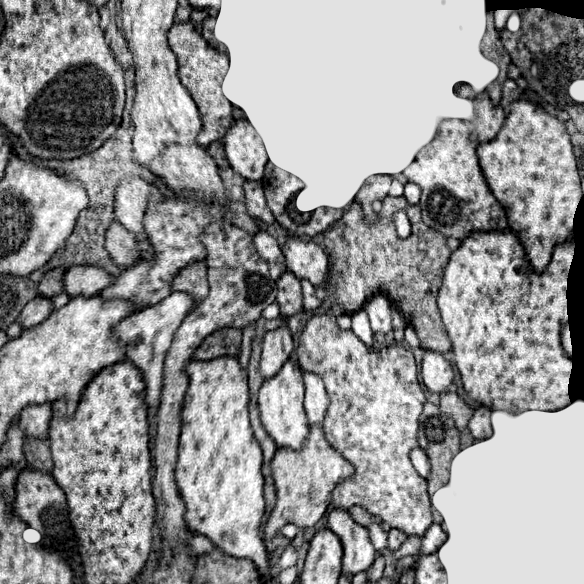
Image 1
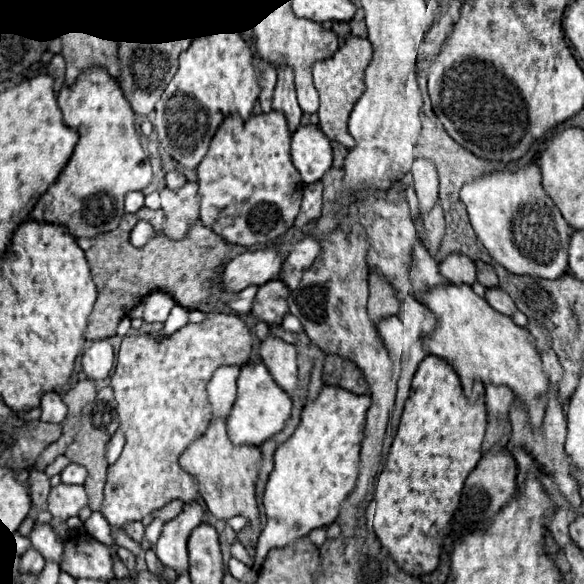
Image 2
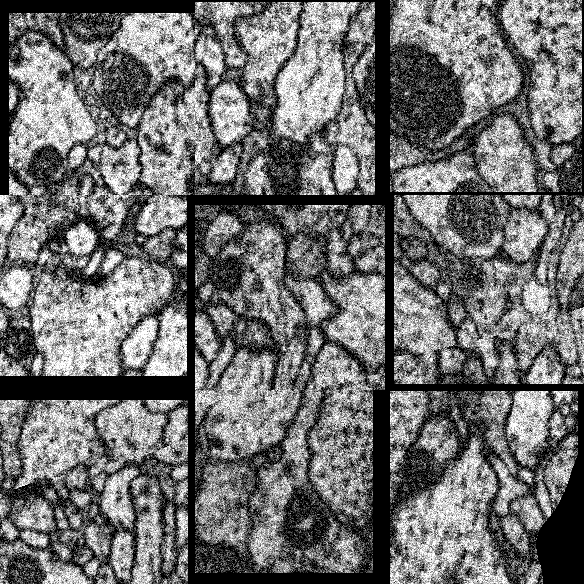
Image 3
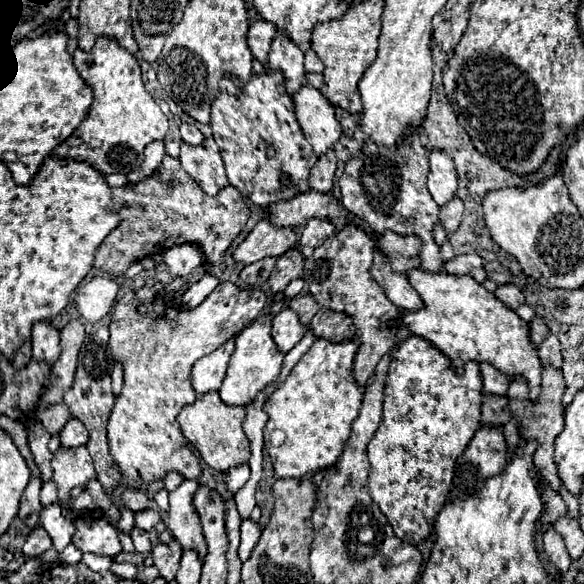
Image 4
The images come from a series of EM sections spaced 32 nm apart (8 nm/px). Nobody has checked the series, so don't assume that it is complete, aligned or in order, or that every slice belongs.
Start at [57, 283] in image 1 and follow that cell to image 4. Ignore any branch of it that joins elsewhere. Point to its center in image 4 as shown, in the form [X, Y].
[498, 274]

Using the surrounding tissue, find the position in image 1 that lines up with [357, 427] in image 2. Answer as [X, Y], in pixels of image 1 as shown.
[193, 399]

